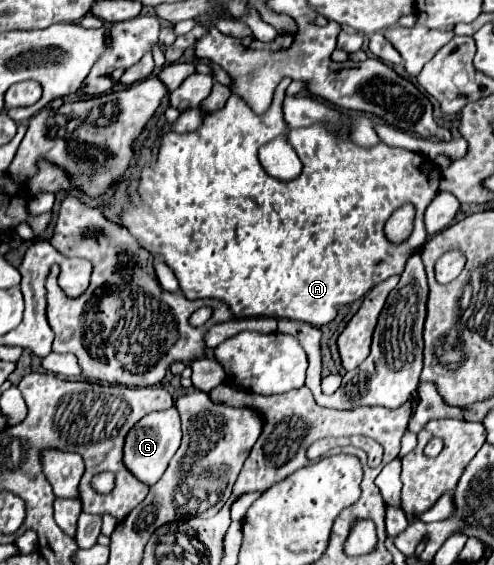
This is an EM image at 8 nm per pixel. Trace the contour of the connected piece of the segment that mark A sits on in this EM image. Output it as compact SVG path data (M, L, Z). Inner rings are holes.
M283 79L275 91L273 103L271 107L263 113L263 115L255 115L251 111L251 107L239 97L233 95L229 97L227 105L221 111L209 113L205 117L205 123L193 131L193 133L171 133L165 135L161 139L161 147L159 147L159 159L155 163L155 167L147 167L141 171L141 183L139 183L139 193L143 203L137 207L129 207L123 209L123 219L121 225L129 227L129 231L141 241L143 247L147 247L153 255L161 255L165 259L165 263L173 269L175 277L179 279L181 291L187 299L203 299L203 297L215 297L225 301L235 317L275 317L275 319L295 319L295 321L305 321L313 327L321 327L329 321L335 319L339 307L353 303L357 299L363 299L365 293L369 289L373 289L377 283L381 283L383 279L391 277L391 275L399 275L405 269L405 261L413 251L419 251L423 247L423 243L427 241L427 231L423 225L423 213L427 209L427 205L431 203L431 199L437 195L439 191L439 181L441 181L441 169L427 157L407 151L407 149L399 149L399 147L387 147L383 143L379 143L379 147L373 149L365 149L359 147L355 143L351 143L347 137L339 137L337 133L325 129L323 125L311 125L311 127L299 127L299 129L291 129L291 147L295 149L297 155L301 155L303 161L303 169L301 169L301 177L285 183L279 179L273 179L271 175L265 173L265 169L261 167L259 159L257 159L257 151L261 145L273 141L277 135L283 135L287 129L287 123L281 115L281 103L285 99L285 91L289 87L291 79ZM411 203L415 207L415 221L413 221L413 233L403 241L403 243L391 243L385 237L385 221L391 217L391 213L395 209L399 209L401 205Z

